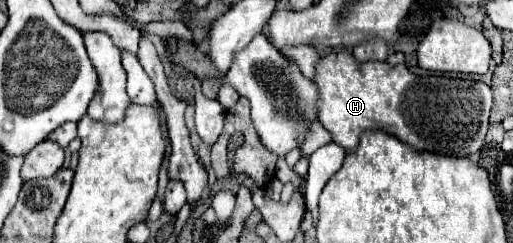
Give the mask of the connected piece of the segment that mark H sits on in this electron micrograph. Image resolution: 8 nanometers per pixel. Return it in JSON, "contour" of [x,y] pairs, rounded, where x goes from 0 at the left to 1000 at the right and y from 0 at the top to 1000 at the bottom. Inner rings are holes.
{"contour":[[[673,202],[661,218],[622,226],[610,342],[622,383],[622,407],[618,407],[622,498],[645,547],[649,588],[665,597],[673,621],[688,621],[700,597],[700,556],[712,531],[743,531],[778,564],[786,588],[817,621],[856,621],[871,638],[914,646],[942,605],[945,556],[953,539],[953,465],[957,465],[961,383],[957,383],[957,358],[938,333],[848,317],[848,309],[813,325],[801,292],[793,292],[789,267],[758,267],[754,251],[700,259],[688,235],[688,218]]]}

